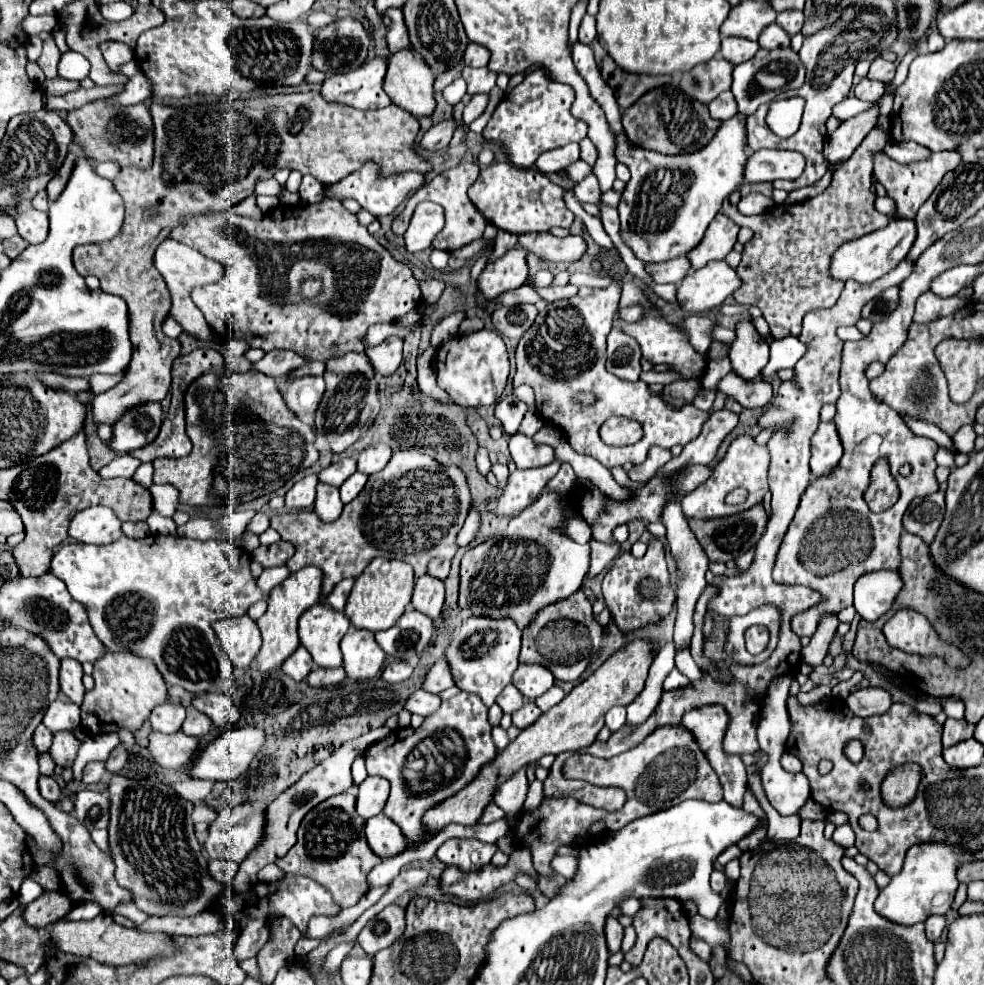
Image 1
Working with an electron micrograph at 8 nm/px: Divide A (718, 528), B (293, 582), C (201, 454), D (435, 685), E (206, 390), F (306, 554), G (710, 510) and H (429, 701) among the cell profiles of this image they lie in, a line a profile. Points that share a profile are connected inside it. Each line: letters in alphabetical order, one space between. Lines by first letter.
A
B
C E
D
F
G
H

